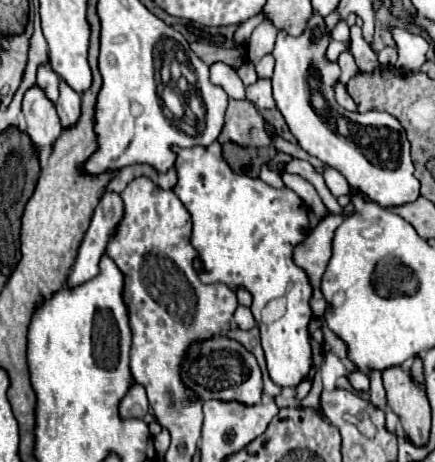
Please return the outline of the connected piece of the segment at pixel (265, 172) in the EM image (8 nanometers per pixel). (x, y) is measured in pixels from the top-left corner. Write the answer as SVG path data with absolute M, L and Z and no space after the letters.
M262 165L262 167L260 167L258 177L260 177L264 183L268 183L268 185L282 185L280 175L278 175L276 171L272 171L268 165Z

